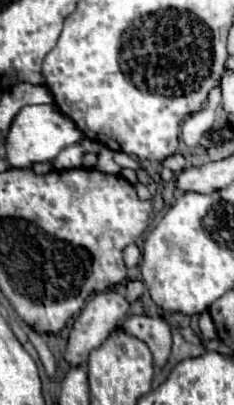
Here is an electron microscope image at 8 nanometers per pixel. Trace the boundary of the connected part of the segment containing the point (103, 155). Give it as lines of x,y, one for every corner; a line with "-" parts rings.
101,147
101,149
97,151
97,163
95,163
95,169
101,171
101,173
117,175
121,167
113,161
113,151
107,149
107,147

